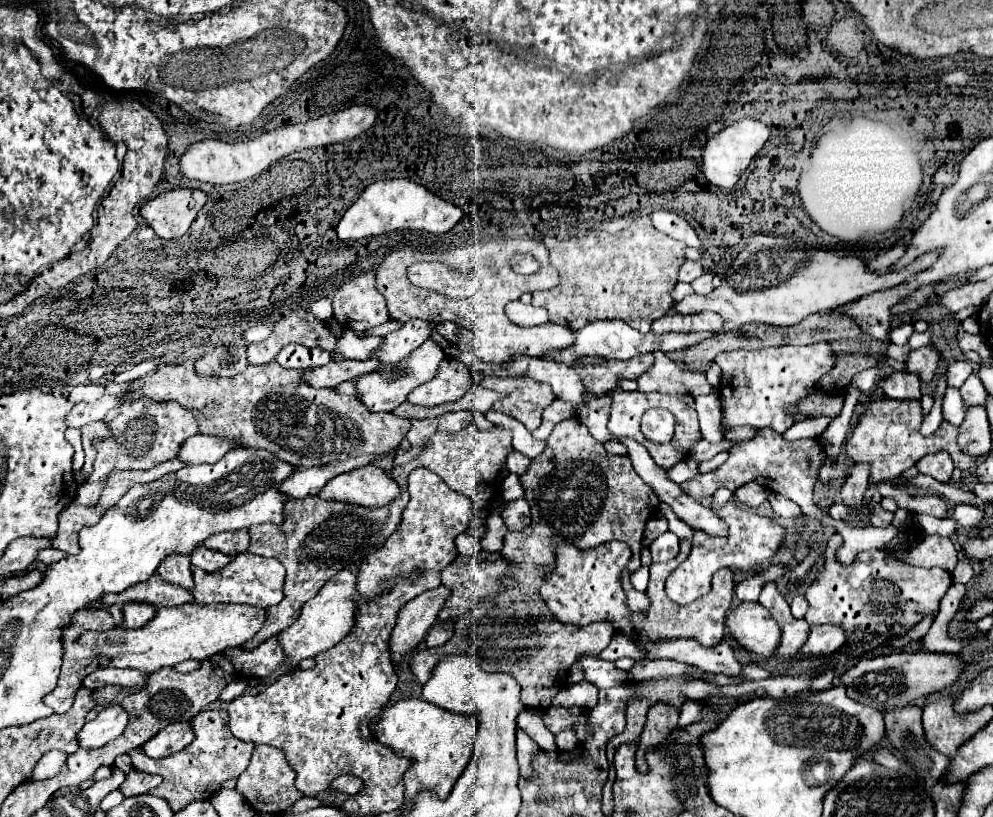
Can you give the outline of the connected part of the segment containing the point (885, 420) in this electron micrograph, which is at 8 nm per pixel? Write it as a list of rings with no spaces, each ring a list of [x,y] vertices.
[[[889,397],[875,399],[869,409],[859,419],[851,439],[847,441],[847,457],[855,463],[867,461],[873,463],[871,471],[871,483],[881,481],[893,481],[899,479],[901,473],[909,467],[913,467],[921,457],[933,453],[933,451],[947,451],[953,457],[953,463],[957,469],[971,469],[977,461],[977,457],[965,455],[961,447],[957,445],[957,433],[959,427],[951,425],[949,421],[941,421],[939,429],[933,435],[921,435],[921,423],[925,415],[921,411],[919,401],[893,401]]]

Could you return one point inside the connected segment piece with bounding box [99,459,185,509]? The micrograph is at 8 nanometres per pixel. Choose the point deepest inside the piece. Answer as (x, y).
(118, 484)

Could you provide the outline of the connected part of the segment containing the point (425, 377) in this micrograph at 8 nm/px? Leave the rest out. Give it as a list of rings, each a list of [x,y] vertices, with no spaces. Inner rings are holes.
[[[427,339],[423,345],[417,347],[417,351],[413,351],[413,355],[409,355],[409,359],[405,359],[405,363],[383,365],[373,373],[363,375],[361,379],[355,379],[357,391],[359,391],[357,397],[361,397],[361,403],[371,403],[373,411],[393,411],[407,399],[407,395],[417,385],[433,379],[443,357],[445,357],[445,353],[441,351],[441,347],[437,343],[433,343],[433,339]]]

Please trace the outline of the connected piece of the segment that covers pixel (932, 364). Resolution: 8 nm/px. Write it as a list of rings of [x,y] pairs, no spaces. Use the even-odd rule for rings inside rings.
[[[921,347],[921,349],[915,349],[909,353],[905,365],[907,365],[907,371],[917,373],[921,377],[921,381],[931,381],[937,373],[939,355],[931,347]]]

